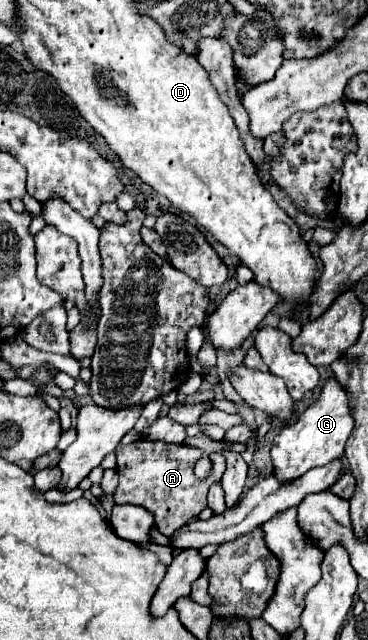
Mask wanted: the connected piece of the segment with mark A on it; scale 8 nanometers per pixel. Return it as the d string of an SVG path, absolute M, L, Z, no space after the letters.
M132 442L128 446L120 444L116 450L116 472L120 476L118 488L114 492L116 504L142 506L154 514L156 528L164 536L172 536L180 526L194 520L206 508L208 488L218 482L226 470L226 460L222 454L212 454L212 476L198 480L194 476L194 464L200 458L200 450L186 448L182 444L166 442Z

